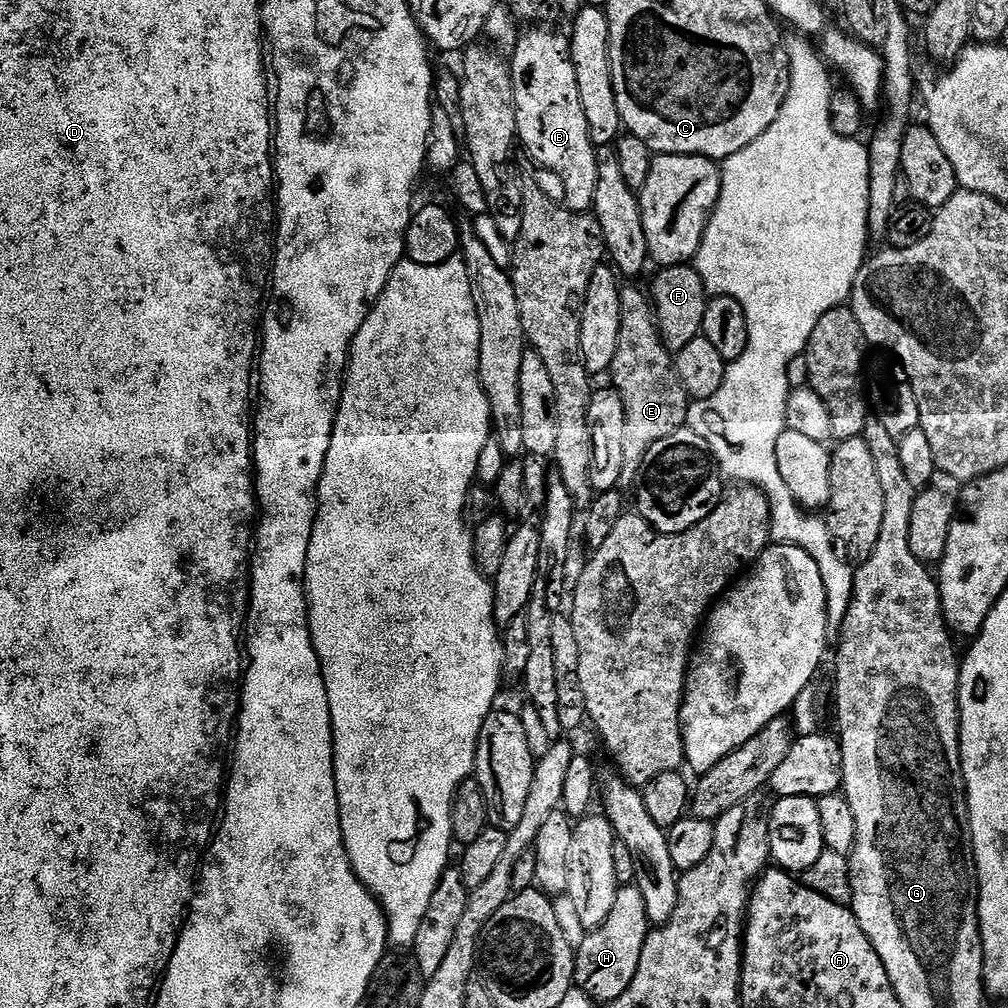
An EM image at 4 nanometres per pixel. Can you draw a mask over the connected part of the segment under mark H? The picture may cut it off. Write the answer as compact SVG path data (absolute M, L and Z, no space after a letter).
M635 883L617 887L614 907L610 909L610 918L606 918L606 922L602 922L602 926L591 929L585 935L582 946L575 949L575 987L584 991L589 999L600 1006L614 1002L614 998L622 998L622 994L626 994L630 982L634 982L634 974L638 974L638 962L642 962L642 946L646 942L649 931L650 925L646 914L646 902L642 899L642 890L638 890Z

